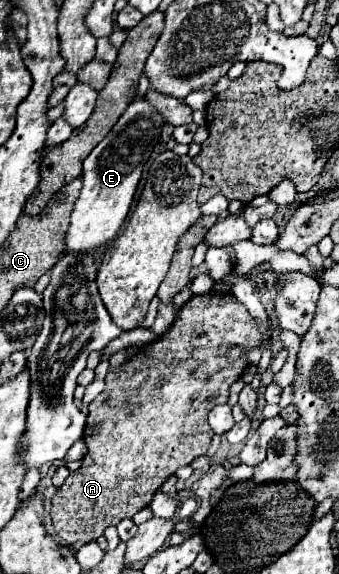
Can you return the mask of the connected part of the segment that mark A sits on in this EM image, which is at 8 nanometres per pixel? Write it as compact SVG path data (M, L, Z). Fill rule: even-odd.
M199 295L191 297L177 315L173 327L147 347L141 347L127 363L117 371L109 371L105 389L89 403L87 425L83 441L87 453L83 465L69 473L65 483L57 489L51 499L51 521L55 533L71 545L73 551L85 543L95 541L111 525L117 525L125 517L133 517L137 511L147 507L157 489L183 465L189 465L199 455L205 455L213 437L213 429L207 423L209 409L227 403L229 387L237 381L247 361L227 361L227 349L237 343L241 347L255 347L261 343L261 335L255 327L249 311L231 295Z

